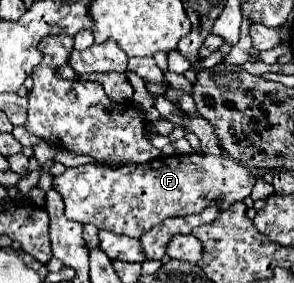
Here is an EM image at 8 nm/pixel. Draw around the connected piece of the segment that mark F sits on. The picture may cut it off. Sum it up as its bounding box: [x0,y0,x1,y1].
[52,153,256,239]

